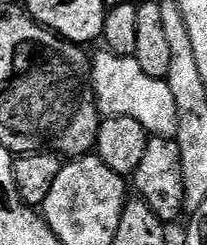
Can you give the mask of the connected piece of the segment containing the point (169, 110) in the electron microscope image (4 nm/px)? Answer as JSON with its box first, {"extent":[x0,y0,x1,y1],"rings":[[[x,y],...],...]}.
{"extent":[93,49,179,138],"rings":[[[102,49],[102,54],[94,53],[93,91],[97,97],[98,111],[105,118],[127,116],[131,120],[139,120],[143,128],[155,138],[172,138],[176,135],[179,124],[179,112],[175,108],[175,96],[171,96],[171,88],[164,78],[152,78],[139,68],[137,59],[113,54],[109,49]]]}

